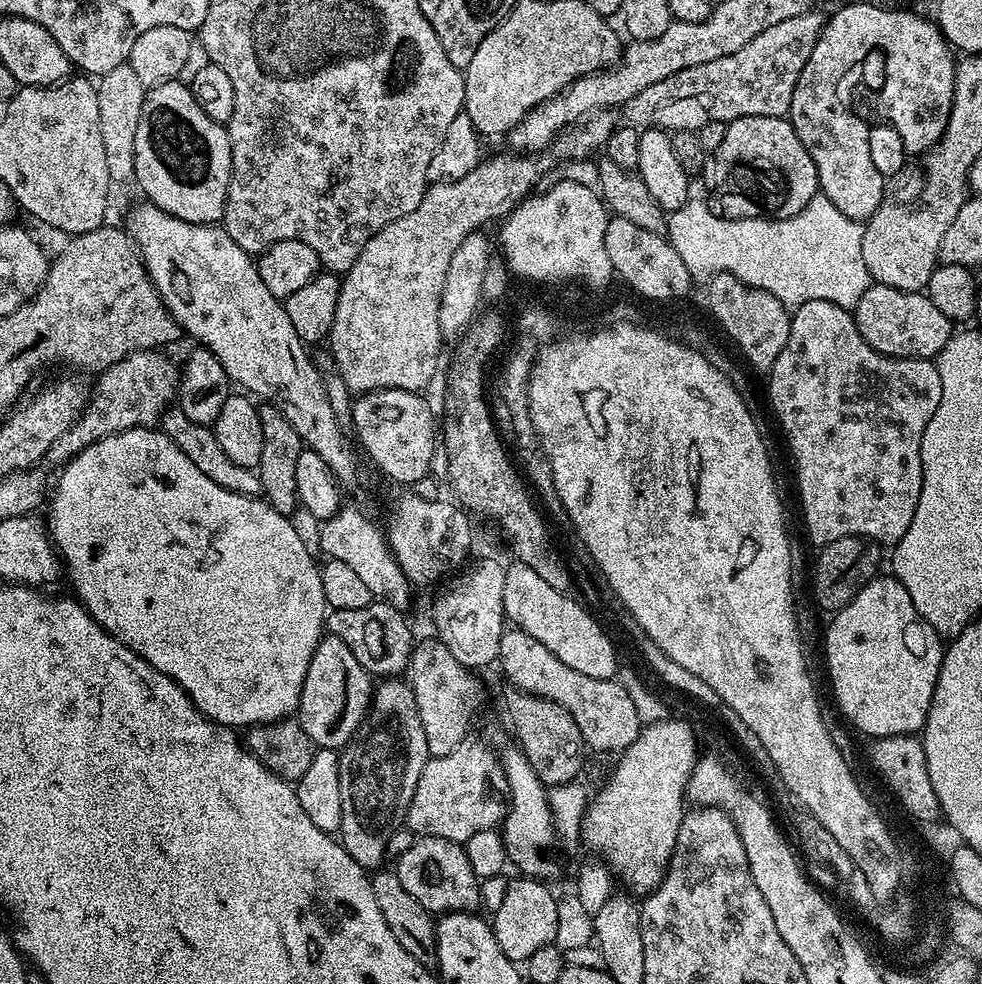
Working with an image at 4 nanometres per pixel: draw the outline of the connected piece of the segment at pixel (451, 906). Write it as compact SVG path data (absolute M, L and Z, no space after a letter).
M417 836L414 846L406 854L395 857L394 871L398 882L417 902L433 914L471 912L481 907L479 876L474 874L466 858L464 845L446 838Z

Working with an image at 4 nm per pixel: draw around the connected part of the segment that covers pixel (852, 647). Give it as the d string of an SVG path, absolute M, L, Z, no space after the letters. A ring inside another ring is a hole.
M891 574L877 575L869 584L862 586L862 590L858 590L856 597L849 600L841 612L835 613L829 620L832 621L829 622L828 633L824 636L824 656L828 659L828 676L832 679L832 692L836 695L836 700L840 703L845 718L858 731L865 732L868 738L911 736L919 733L923 729L932 705L934 690L940 673L940 664L944 660L944 648L942 647L942 637L933 630L930 622L926 622L926 618L922 618L922 614L918 614L918 610L914 610L914 602L910 602L910 594L906 594L906 586L902 586L902 582L898 582L896 577Z

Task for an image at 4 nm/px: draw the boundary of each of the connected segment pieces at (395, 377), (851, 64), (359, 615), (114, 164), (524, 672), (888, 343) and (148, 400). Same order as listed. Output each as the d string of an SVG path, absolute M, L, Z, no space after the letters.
M508 155L512 156L496 156L493 160L485 159L477 168L470 170L470 174L466 174L457 180L433 183L428 191L424 193L422 202L418 202L418 206L414 210L410 210L410 214L390 222L382 230L378 230L378 234L374 234L374 238L370 238L370 242L366 242L366 246L362 250L362 254L358 254L354 266L350 266L350 270L343 273L340 293L338 294L338 310L334 312L332 333L328 335L327 343L329 345L332 344L330 353L335 361L335 367L345 380L345 384L351 393L377 392L380 388L397 388L398 390L423 393L425 391L424 387L435 378L436 367L440 364L440 344L443 345L445 343L444 335L440 333L440 295L446 286L446 270L450 270L450 258L454 258L454 250L458 250L462 238L466 238L471 232L483 229L485 227L483 224L487 220L497 219L496 221L499 221L501 218L507 217L508 213L514 211L523 200L533 195L535 188L532 187L539 180L542 180L546 172L546 167L544 168L539 155Z
M848 4L827 19L824 30L798 78L798 86L794 86L794 98L788 116L798 138L802 138L802 146L806 146L810 158L814 158L820 192L852 220L864 222L875 214L880 203L886 199L886 176L874 166L864 122L852 112L844 100L842 85L857 69L867 65L873 57L879 57L886 76L886 84L881 90L883 101L886 102L887 117L892 120L901 135L908 154L927 153L928 149L940 141L948 125L958 63L957 57L952 57L954 49L940 31L939 24L929 17L928 20L916 12L894 12L890 8L875 8L872 4Z
M373 602L362 610L338 610L333 608L327 613L326 628L331 635L342 638L342 642L346 642L346 646L350 646L354 658L358 658L358 662L362 662L362 666L367 672L372 673L373 677L396 678L409 671L414 647L412 628L408 625L408 620L404 616L407 615L401 609L383 602Z
M123 64L99 77L98 127L102 130L102 147L106 150L106 170L112 184L124 184L136 175L134 170L134 138L138 135L138 118L142 118L142 102L146 89L130 65Z
M506 630L501 636L498 667L504 671L507 683L524 692L558 702L578 722L578 730L584 735L585 745L592 748L616 748L623 750L638 738L642 721L627 687L619 679L589 678L579 670L566 666L566 662L554 658L538 638L519 630Z
M875 282L869 283L866 294L855 306L856 325L874 350L887 356L906 356L910 360L932 360L939 356L946 342L954 335L954 324L930 302L924 292L903 292Z
M160 350L131 352L122 362L105 368L95 377L96 385L91 385L88 403L84 405L71 428L53 444L47 459L67 462L86 446L98 443L102 438L113 436L115 432L125 432L131 428L156 426L161 423L168 404L177 399L180 372L175 364Z

